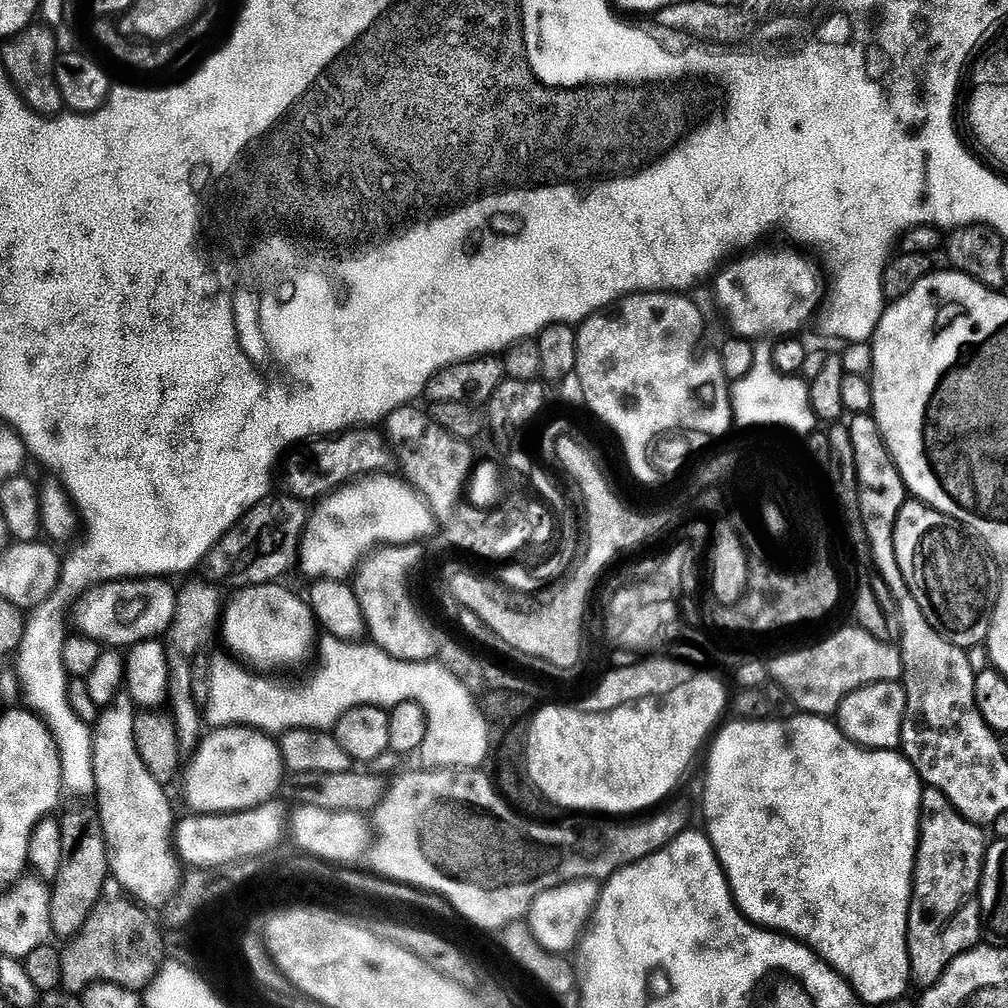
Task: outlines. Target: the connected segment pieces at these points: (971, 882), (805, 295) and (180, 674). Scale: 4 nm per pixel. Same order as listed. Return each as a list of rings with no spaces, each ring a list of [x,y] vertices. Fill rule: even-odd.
[[[925,787],[920,794],[920,844],[916,848],[916,869],[912,872],[912,901],[908,907],[908,953],[910,954],[910,970],[912,971],[911,983],[920,987],[920,990],[933,988],[942,978],[942,974],[962,954],[981,943],[982,921],[980,919],[980,883],[984,877],[984,856],[988,852],[989,841],[984,840],[985,829],[979,824],[972,824],[962,813],[942,794],[942,790]]]
[[[753,251],[751,254],[741,255],[738,259],[735,259],[732,262],[734,264],[729,263],[727,267],[725,267],[723,271],[721,271],[719,275],[715,277],[715,280],[717,279],[716,280],[716,300],[718,303],[721,304],[722,307],[724,307],[724,312],[726,315],[728,315],[728,320],[730,323],[732,323],[733,330],[736,331],[733,333],[735,333],[735,335],[740,338],[768,338],[764,336],[770,335],[771,332],[780,332],[776,334],[797,333],[794,331],[796,331],[797,328],[800,328],[803,326],[804,316],[810,315],[812,311],[814,311],[813,313],[817,311],[815,300],[816,300],[816,295],[818,295],[820,292],[820,280],[818,277],[816,277],[815,266],[812,265],[811,262],[808,261],[806,257],[799,256],[799,254],[796,252],[756,252],[756,253],[755,252],[756,251]]]
[[[215,583],[188,584],[176,594],[174,622],[166,633],[166,647],[169,662],[169,692],[167,703],[172,706],[170,715],[176,723],[176,733],[180,739],[180,750],[184,754],[195,753],[199,748],[206,724],[202,719],[202,708],[196,705],[197,689],[192,685],[192,660],[201,650],[207,649],[212,635],[217,635],[218,623],[222,618],[222,599]]]

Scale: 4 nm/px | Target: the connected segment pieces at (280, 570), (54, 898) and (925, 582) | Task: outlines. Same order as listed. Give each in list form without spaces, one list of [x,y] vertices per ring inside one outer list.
[[[269,494],[262,502],[258,502],[247,512],[227,534],[214,545],[212,551],[206,557],[206,569],[213,581],[237,580],[237,585],[251,586],[253,584],[271,584],[279,581],[280,576],[287,574],[297,561],[300,537],[308,522],[310,508],[303,500],[287,494]]]
[[[95,811],[70,812],[61,817],[63,852],[58,874],[51,885],[50,920],[53,935],[62,940],[72,939],[85,925],[86,919],[103,897],[110,876],[108,848],[104,831]]]
[[[909,498],[905,500],[898,514],[894,530],[894,550],[898,554],[898,566],[902,570],[902,578],[910,594],[914,594],[918,606],[922,606],[926,622],[930,622],[930,626],[934,626],[934,630],[938,630],[938,634],[942,634],[946,642],[959,648],[967,650],[985,643],[1000,593],[1000,570],[979,539],[969,535],[954,518],[934,510],[921,500]]]

